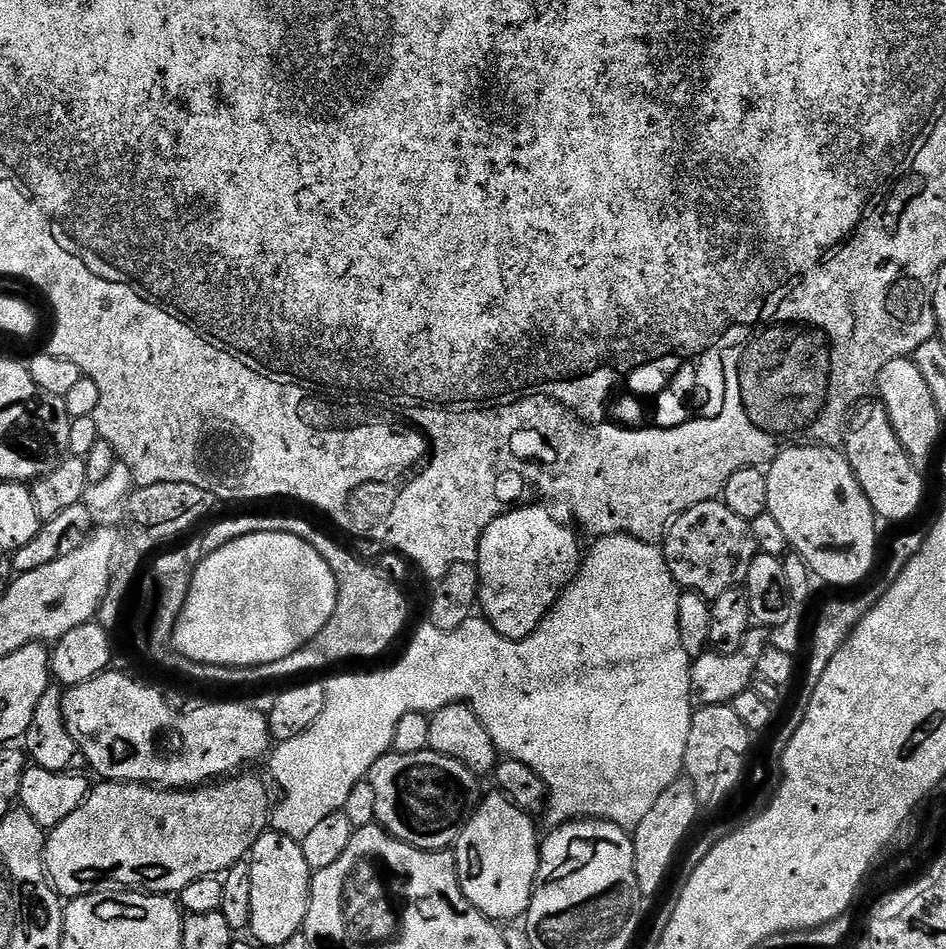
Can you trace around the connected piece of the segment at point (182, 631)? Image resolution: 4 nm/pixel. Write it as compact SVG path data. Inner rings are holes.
M255 532L254 534L246 534L237 540L230 540L213 547L209 555L197 566L196 572L192 576L192 581L189 583L189 592L186 594L185 604L182 606L180 615L176 620L175 651L177 648L185 656L183 659L193 664L213 664L223 668L253 668L270 662L278 662L310 643L320 633L322 626L326 626L326 622L330 622L330 618L336 609L339 593L340 587L336 581L334 570L330 568L326 558L322 558L322 554L310 542L306 542L289 532Z

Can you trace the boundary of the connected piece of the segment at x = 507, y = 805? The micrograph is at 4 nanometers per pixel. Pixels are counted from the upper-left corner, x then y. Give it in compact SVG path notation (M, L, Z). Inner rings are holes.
M495 794L496 796L485 795L480 803L476 805L476 811L473 812L472 817L464 824L464 828L460 831L460 837L456 840L454 845L454 855L456 857L456 873L458 874L458 882L462 886L462 894L466 894L466 898L470 898L472 905L478 909L484 916L490 920L497 922L505 922L504 920L516 920L527 913L530 902L532 901L532 890L536 887L536 875L540 869L540 845L541 841L536 840L536 828L532 825L533 817L527 812L523 812L513 800L509 800L503 794Z

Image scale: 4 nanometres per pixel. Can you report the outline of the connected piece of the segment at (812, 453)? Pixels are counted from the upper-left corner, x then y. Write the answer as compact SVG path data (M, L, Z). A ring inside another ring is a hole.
M793 446L786 448L775 460L771 461L766 475L768 477L767 512L774 518L774 522L778 522L778 526L782 526L782 531L786 533L791 551L796 552L805 560L809 570L812 571L813 577L820 579L821 576L828 584L856 584L859 580L866 579L868 571L872 568L872 563L876 560L876 524L878 525L878 517L870 506L870 498L866 498L866 494L862 490L862 486L858 482L858 478L843 451L823 446Z

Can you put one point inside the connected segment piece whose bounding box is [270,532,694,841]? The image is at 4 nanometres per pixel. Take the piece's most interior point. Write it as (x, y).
(597, 701)

